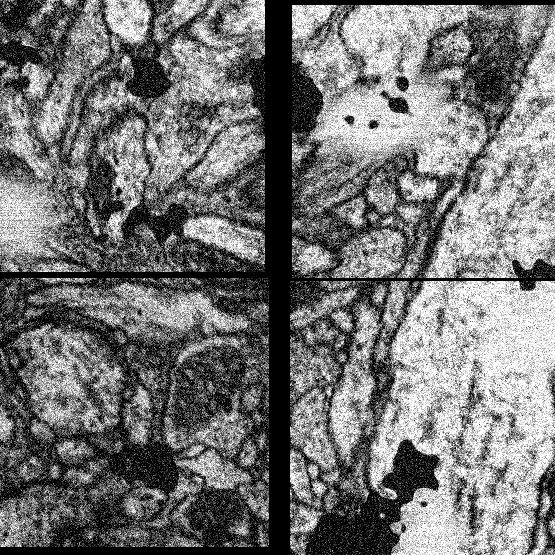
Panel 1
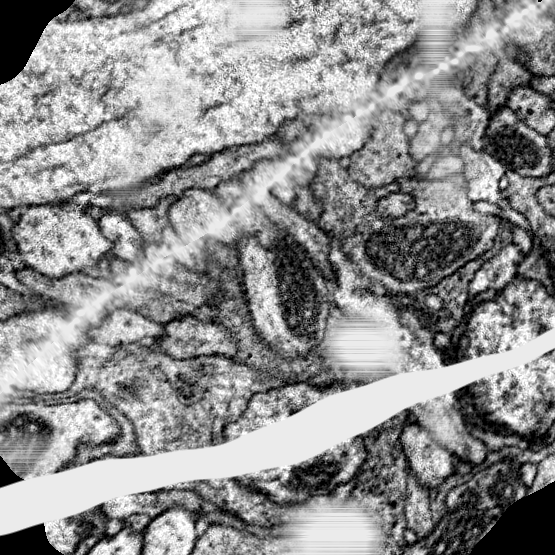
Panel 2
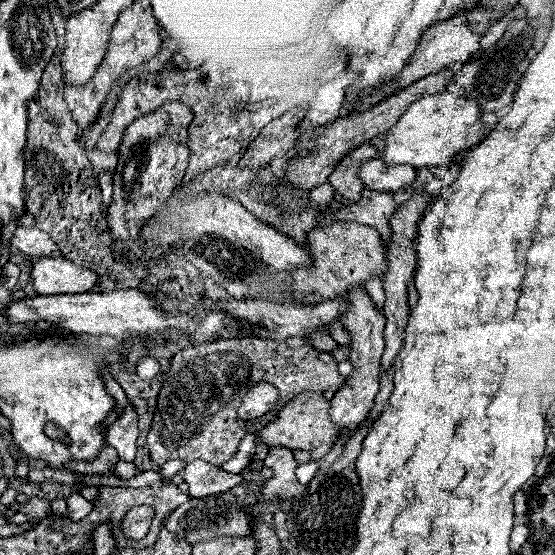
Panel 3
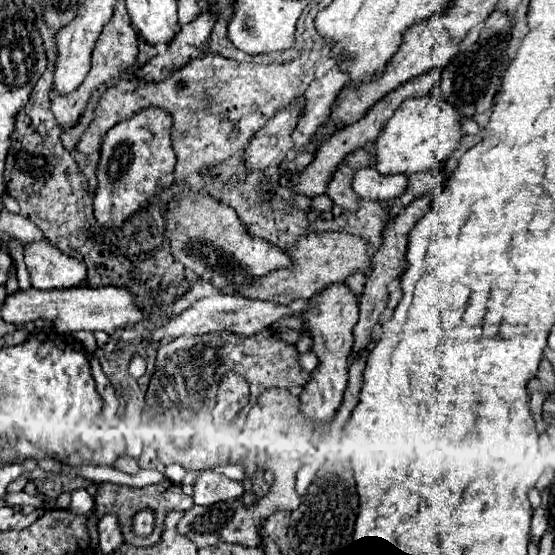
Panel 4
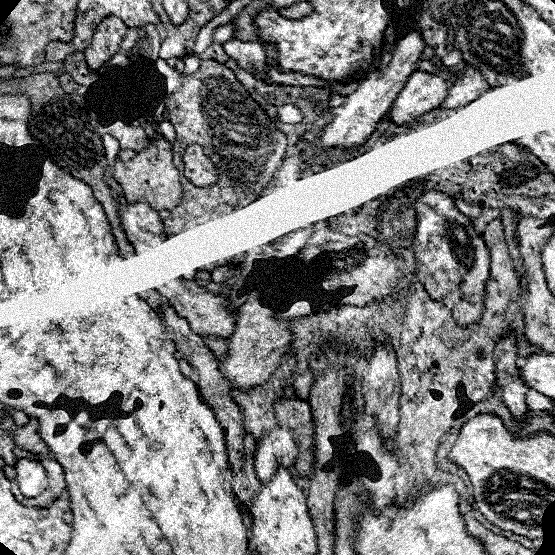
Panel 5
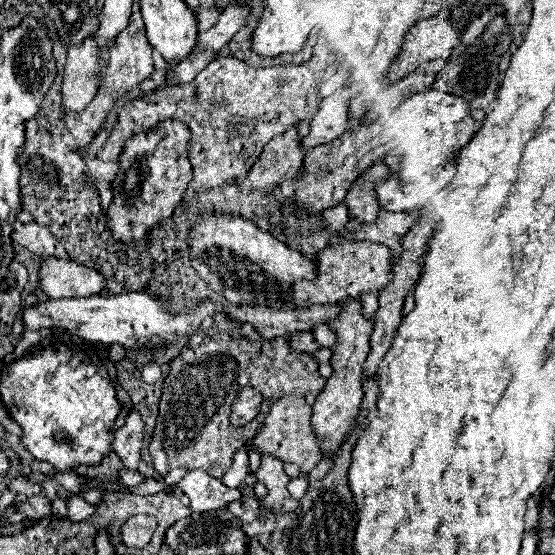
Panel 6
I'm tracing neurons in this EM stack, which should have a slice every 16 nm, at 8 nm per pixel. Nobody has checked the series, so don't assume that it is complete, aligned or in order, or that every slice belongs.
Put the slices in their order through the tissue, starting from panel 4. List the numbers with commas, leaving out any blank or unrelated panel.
4, 5, 3, 6, 2, 1

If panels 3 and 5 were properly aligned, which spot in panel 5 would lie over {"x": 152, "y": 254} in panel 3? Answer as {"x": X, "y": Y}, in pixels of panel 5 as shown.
{"x": 388, "y": 211}

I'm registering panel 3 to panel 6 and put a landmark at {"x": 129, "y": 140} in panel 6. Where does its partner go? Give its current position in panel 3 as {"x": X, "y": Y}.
{"x": 131, "y": 125}

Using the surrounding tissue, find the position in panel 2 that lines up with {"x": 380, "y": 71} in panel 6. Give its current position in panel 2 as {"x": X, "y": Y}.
{"x": 46, "y": 316}

